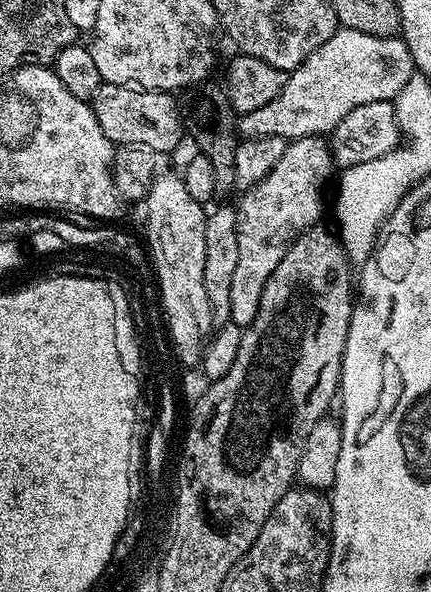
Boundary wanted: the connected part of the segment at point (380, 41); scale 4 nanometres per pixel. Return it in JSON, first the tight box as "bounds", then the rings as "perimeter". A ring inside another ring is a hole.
{"bounds":[237,29,415,141],"perimeter":[[[339,29],[334,32],[333,37],[324,41],[324,45],[320,45],[320,49],[313,51],[295,71],[287,74],[282,91],[274,100],[268,101],[254,112],[243,114],[237,120],[237,134],[247,139],[280,137],[287,141],[309,135],[325,136],[332,132],[346,113],[357,106],[367,105],[372,101],[393,100],[415,71],[412,54],[401,37],[376,37],[359,31]]]}

